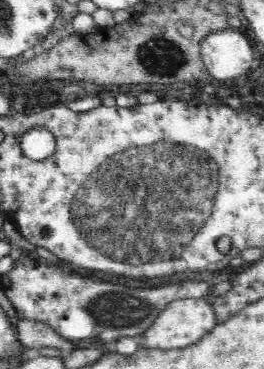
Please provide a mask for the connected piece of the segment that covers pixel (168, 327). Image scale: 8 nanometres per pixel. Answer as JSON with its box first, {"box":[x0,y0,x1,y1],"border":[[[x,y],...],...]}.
{"box":[136,296,218,347],"border":[[[187,296],[175,299],[156,317],[156,320],[136,340],[142,347],[187,347],[199,342],[218,325],[218,315],[212,303],[212,296]]]}

